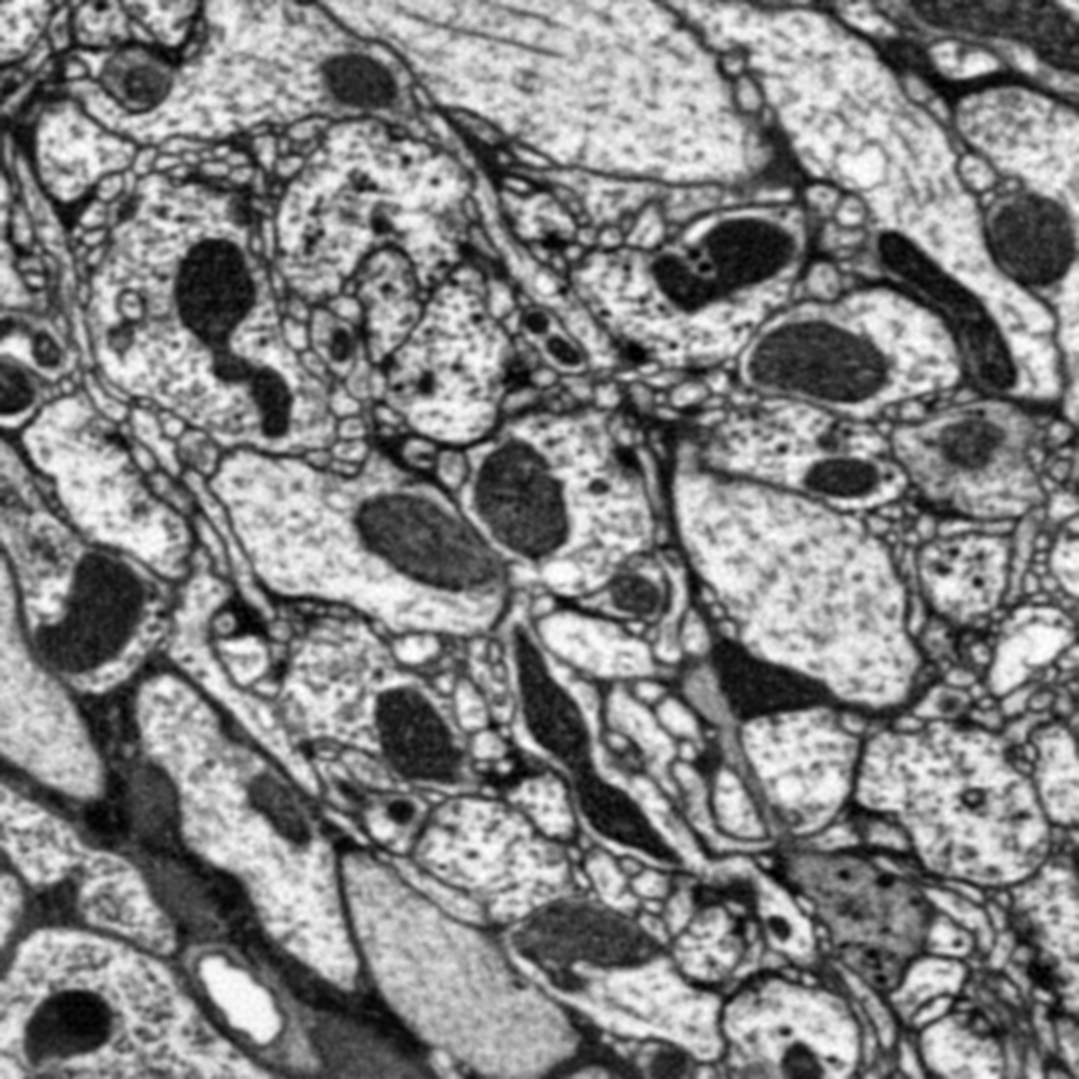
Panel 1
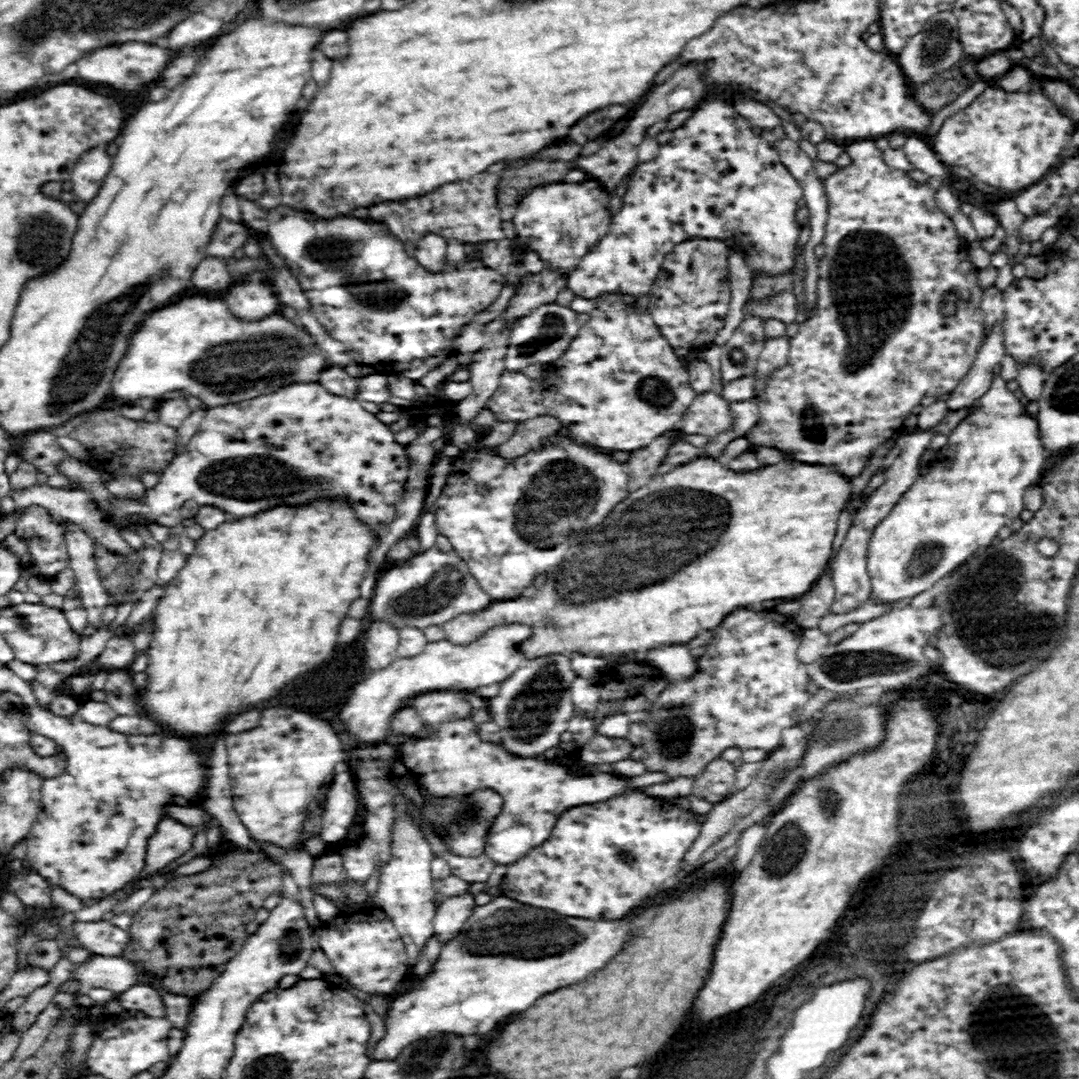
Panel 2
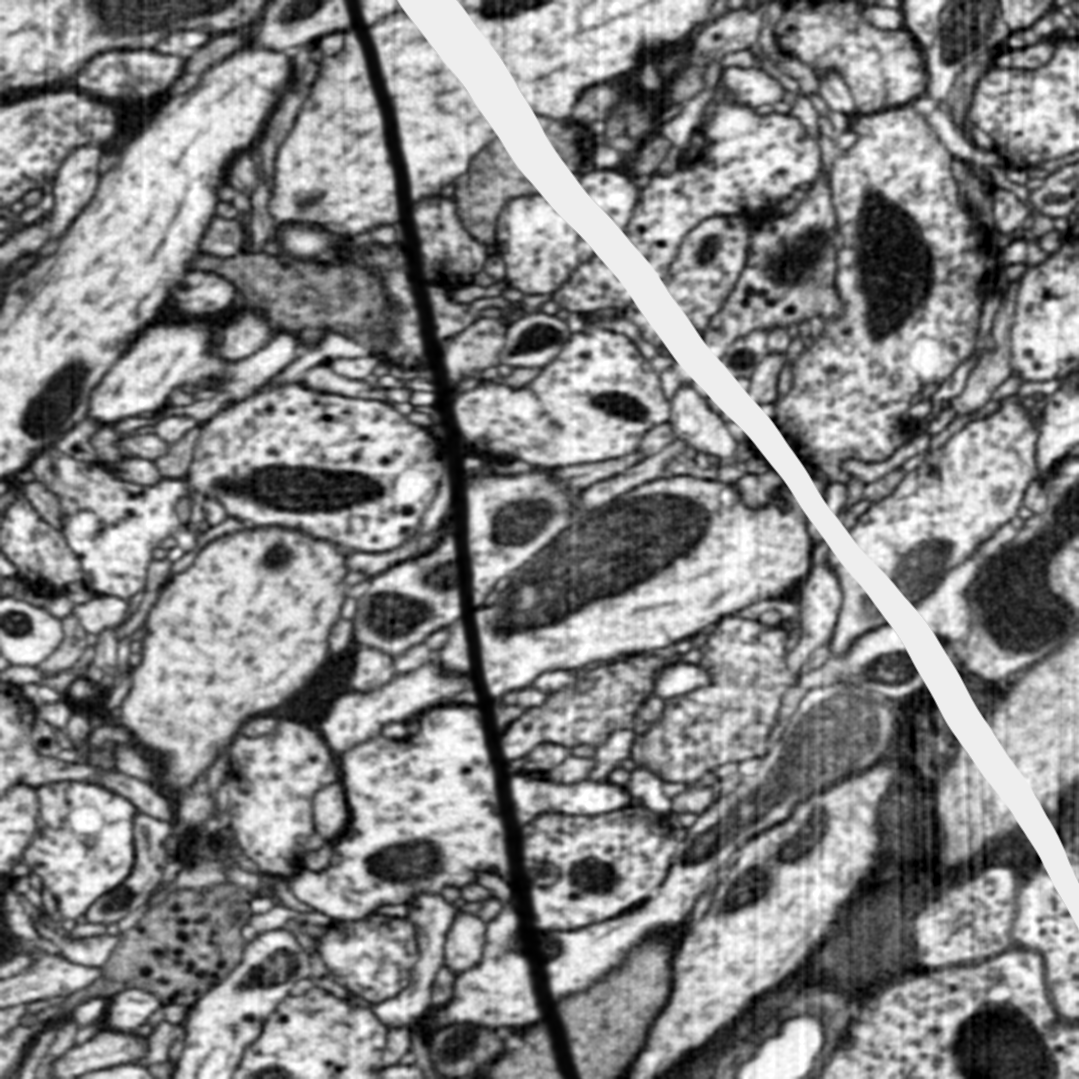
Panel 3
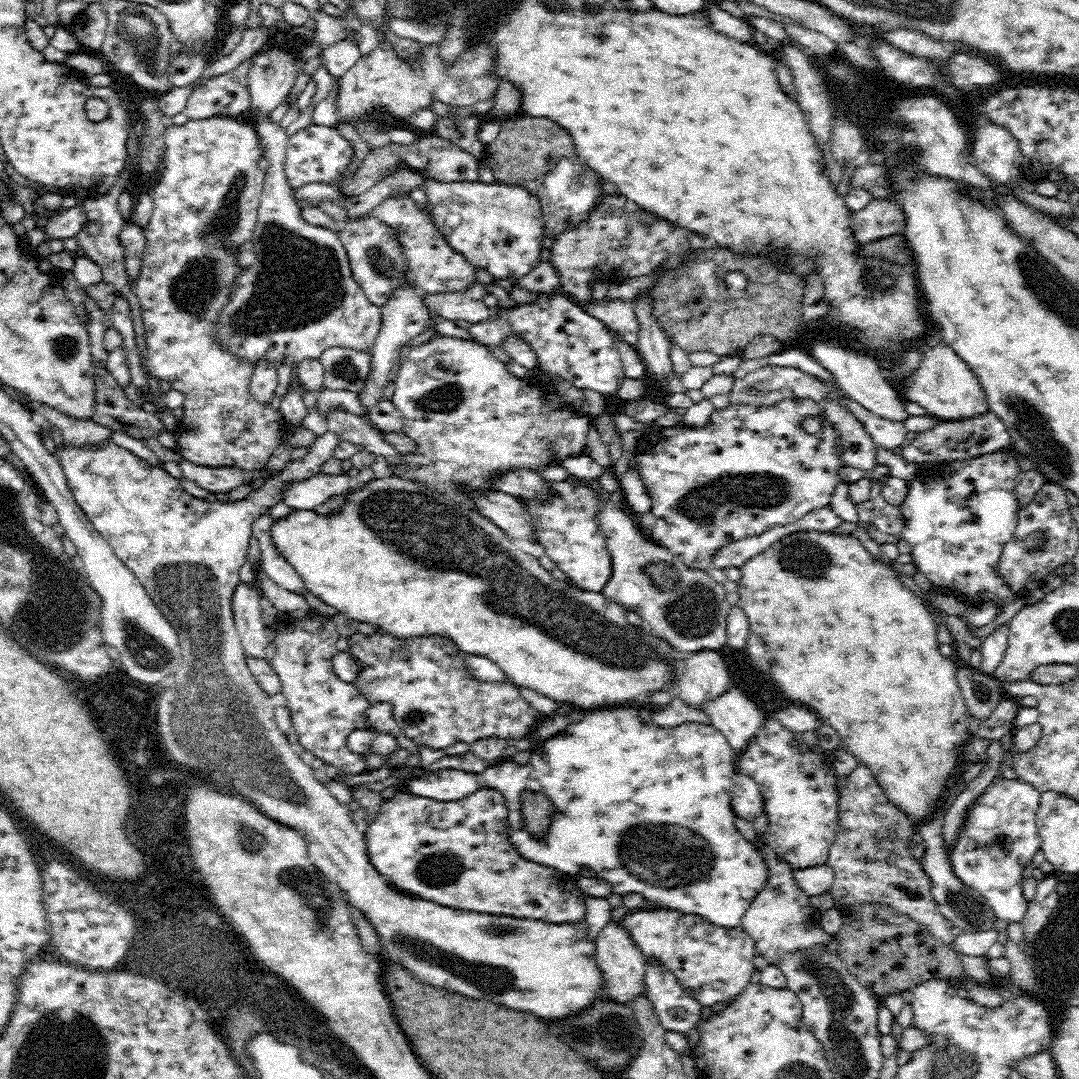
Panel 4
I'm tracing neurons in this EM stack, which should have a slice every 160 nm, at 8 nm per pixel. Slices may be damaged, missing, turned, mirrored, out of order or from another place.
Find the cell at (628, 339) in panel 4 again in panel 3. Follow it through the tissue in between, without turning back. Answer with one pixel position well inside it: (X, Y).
(443, 318)

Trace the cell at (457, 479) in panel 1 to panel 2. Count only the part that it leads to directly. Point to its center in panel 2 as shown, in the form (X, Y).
(642, 463)

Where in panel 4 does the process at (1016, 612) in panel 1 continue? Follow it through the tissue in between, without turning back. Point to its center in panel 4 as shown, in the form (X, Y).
(1055, 632)

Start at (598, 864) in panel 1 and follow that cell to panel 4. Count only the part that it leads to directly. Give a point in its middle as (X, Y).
(622, 964)

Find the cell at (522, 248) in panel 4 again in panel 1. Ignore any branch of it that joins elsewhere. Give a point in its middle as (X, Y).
(539, 217)

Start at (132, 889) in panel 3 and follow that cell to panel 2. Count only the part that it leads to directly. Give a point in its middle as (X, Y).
(173, 839)

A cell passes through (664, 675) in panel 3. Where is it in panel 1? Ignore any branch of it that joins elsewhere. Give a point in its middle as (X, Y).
(416, 650)

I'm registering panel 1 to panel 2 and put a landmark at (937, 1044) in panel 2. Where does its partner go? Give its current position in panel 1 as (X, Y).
(141, 1044)

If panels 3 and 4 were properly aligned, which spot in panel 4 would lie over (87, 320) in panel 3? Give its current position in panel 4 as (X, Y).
(981, 311)

